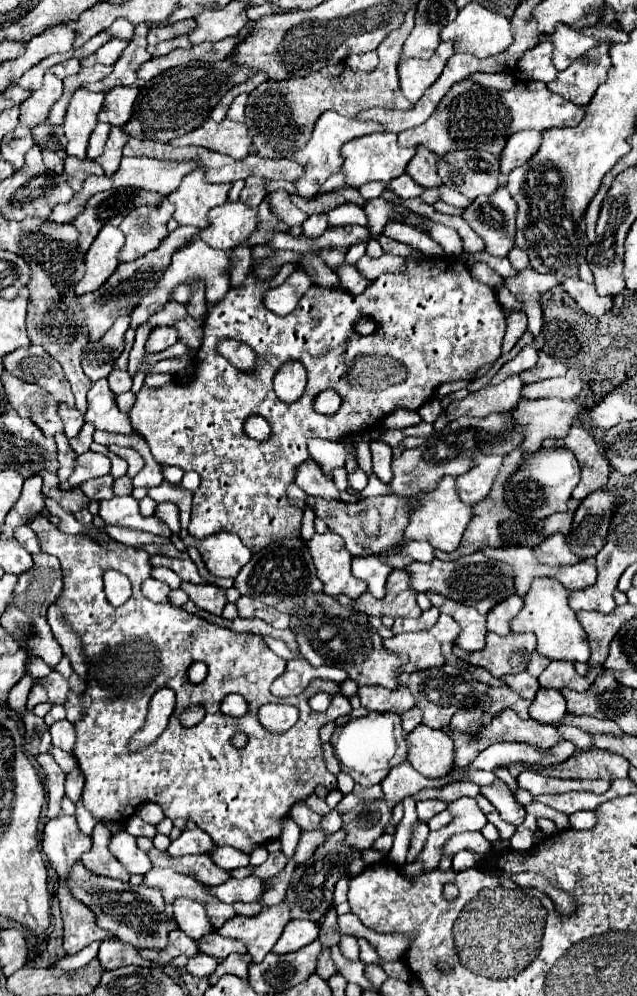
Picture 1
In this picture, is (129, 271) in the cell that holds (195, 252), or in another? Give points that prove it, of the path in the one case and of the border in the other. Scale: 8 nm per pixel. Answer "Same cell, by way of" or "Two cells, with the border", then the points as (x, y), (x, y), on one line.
Two cells, with the border (146, 295), (151, 290), (154, 290), (155, 286), (158, 286), (165, 270), (171, 265), (173, 254), (188, 246), (188, 243), (195, 239)

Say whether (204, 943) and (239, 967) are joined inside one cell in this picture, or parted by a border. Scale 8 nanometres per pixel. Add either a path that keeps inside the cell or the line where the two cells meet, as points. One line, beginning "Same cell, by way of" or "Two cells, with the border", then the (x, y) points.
Two cells, with the border (220, 961), (225, 960), (225, 958), (227, 958), (227, 956), (230, 956), (232, 953), (242, 955), (248, 953)

